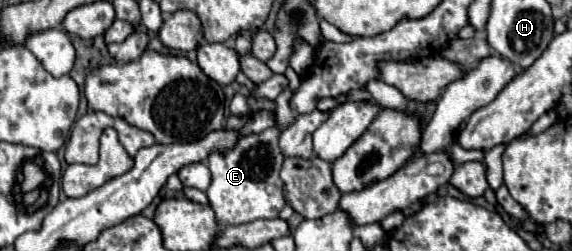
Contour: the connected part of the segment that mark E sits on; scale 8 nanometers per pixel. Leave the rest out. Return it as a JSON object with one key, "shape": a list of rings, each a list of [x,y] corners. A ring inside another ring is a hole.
{"shape":[[[267,128],[261,134],[245,136],[245,140],[239,140],[237,148],[233,148],[225,156],[213,152],[207,158],[207,166],[213,174],[213,180],[205,194],[219,226],[247,224],[253,220],[269,220],[279,216],[281,208],[285,206],[285,196],[283,182],[279,178],[283,156],[277,146],[277,140],[279,130]]]}

